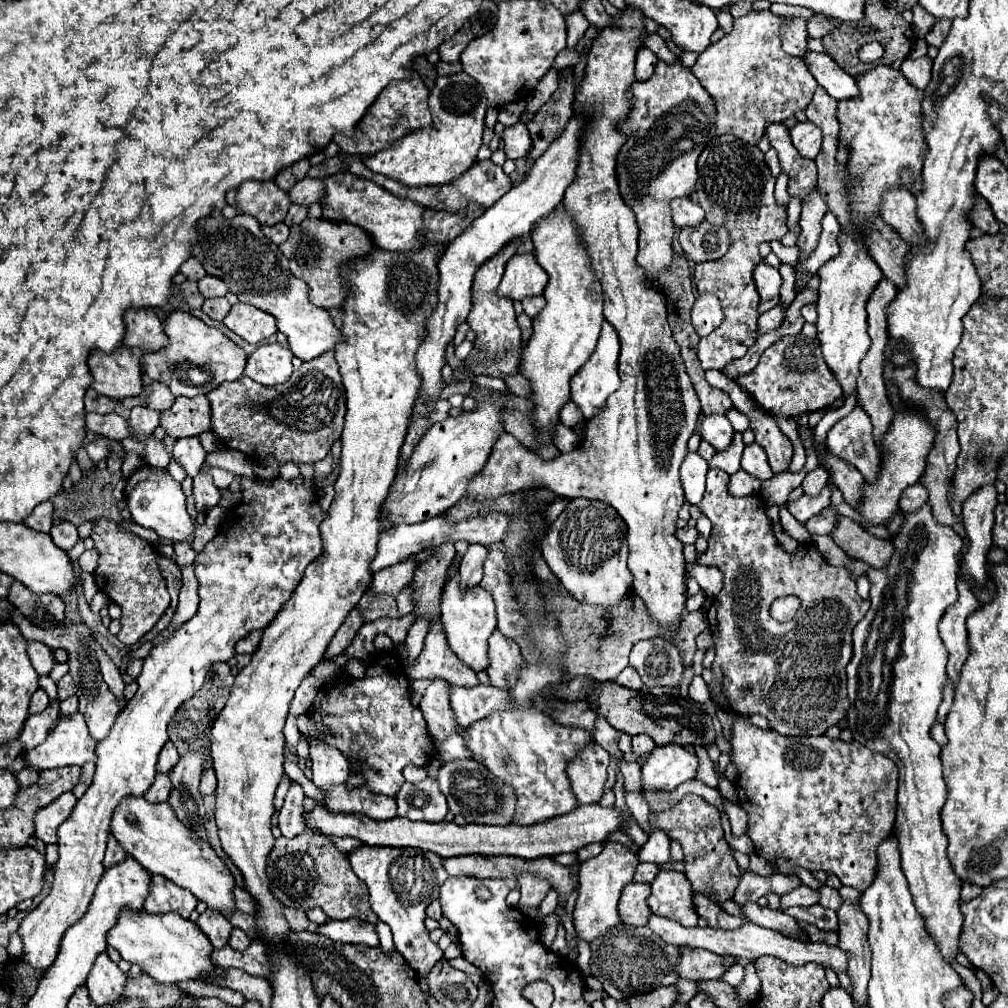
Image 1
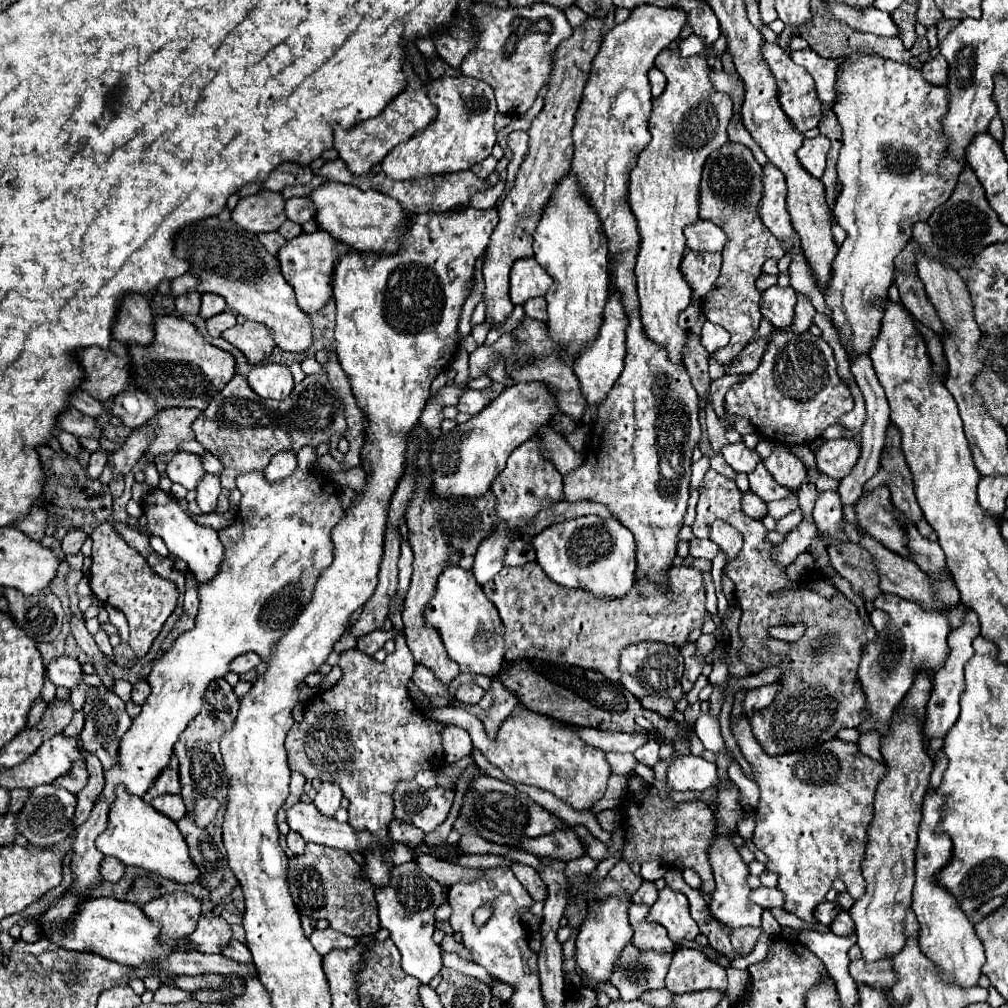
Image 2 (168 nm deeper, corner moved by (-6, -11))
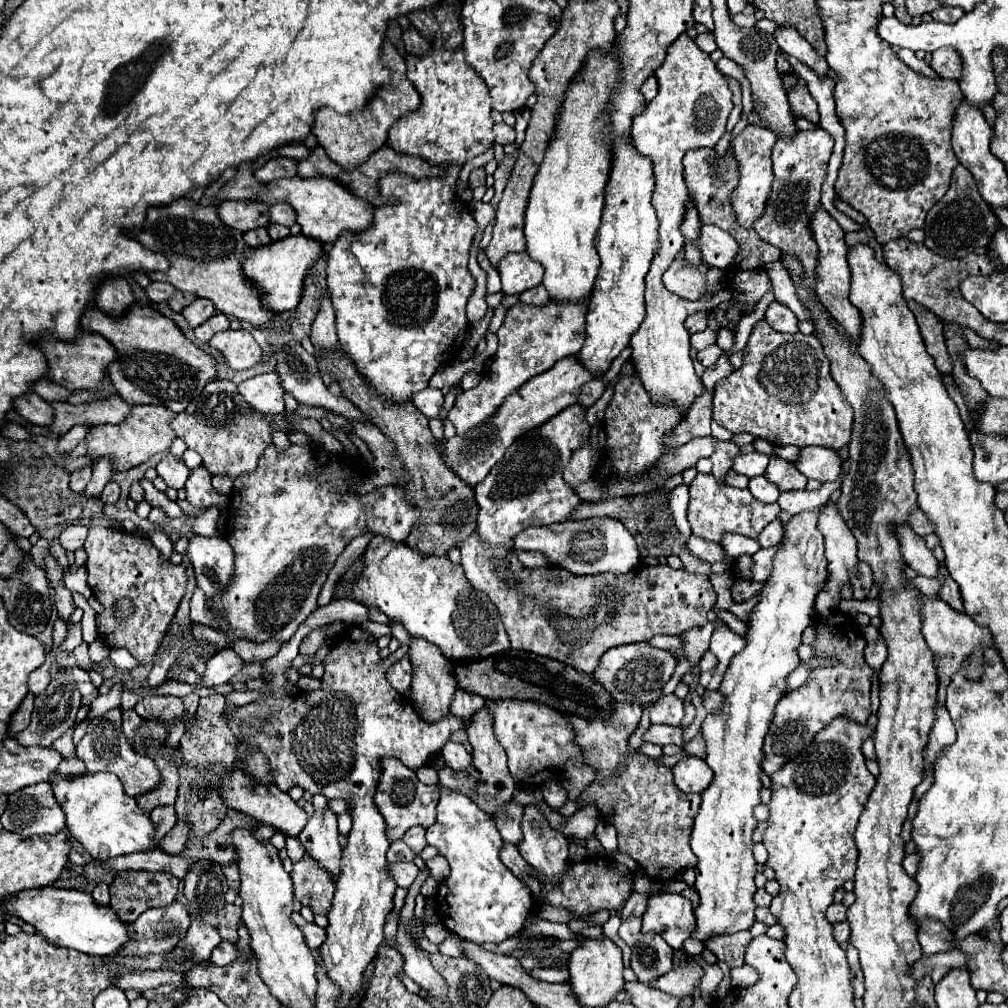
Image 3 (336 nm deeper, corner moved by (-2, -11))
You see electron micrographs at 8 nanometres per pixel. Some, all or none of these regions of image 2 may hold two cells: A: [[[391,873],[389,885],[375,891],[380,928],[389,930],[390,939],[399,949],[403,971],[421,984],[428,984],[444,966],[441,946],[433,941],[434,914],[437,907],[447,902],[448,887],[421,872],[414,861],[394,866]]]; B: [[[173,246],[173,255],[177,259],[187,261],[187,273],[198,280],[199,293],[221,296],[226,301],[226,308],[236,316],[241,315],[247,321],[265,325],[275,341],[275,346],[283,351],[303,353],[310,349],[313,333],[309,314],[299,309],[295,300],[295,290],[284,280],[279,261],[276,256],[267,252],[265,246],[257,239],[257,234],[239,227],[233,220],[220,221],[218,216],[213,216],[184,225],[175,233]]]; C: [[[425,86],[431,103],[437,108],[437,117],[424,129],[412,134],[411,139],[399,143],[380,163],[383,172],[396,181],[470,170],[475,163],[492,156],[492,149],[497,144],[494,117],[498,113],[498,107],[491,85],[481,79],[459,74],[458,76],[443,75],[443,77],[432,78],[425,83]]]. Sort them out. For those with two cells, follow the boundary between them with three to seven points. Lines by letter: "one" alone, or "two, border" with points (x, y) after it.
A: one
B: one
C: one

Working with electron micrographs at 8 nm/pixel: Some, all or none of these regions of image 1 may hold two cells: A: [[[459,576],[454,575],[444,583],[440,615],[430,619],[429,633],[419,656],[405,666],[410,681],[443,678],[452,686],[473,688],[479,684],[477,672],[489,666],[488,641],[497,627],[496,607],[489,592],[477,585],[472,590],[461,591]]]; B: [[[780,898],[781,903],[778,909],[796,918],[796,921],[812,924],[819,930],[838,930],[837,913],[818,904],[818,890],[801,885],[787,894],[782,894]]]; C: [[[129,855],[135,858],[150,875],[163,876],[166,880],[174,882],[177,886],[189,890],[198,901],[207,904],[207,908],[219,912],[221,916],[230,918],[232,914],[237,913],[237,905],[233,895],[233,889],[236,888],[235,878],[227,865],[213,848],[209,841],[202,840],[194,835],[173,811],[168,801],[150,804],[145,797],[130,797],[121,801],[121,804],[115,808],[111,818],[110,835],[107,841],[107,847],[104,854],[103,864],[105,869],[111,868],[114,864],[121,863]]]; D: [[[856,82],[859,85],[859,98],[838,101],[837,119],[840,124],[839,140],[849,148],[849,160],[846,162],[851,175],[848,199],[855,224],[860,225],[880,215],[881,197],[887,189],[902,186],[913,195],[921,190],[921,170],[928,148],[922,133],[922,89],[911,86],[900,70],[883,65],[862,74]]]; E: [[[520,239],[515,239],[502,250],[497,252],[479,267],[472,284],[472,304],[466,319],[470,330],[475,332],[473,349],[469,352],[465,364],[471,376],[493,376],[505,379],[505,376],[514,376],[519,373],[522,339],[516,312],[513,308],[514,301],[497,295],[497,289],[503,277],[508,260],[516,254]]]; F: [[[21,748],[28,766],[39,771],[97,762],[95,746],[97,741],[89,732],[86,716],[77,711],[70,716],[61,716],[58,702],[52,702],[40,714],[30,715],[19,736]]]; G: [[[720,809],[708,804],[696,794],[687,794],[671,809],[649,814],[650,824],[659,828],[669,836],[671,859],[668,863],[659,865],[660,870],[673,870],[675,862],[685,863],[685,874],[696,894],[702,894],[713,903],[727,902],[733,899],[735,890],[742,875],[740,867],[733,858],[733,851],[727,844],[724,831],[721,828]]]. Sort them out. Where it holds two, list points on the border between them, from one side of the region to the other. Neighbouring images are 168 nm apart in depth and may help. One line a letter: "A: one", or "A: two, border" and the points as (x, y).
A: two, border (440, 614), (441, 628), (444, 631), (445, 640), (449, 648), (476, 673)
B: two, border (817, 903), (815, 902), (807, 906), (791, 906), (785, 911)
C: two, border (110, 835), (118, 841), (118, 844), (128, 854)
D: one
E: one
F: two, border (61, 716), (56, 720), (42, 741), (35, 747), (23, 752)
G: two, border (671, 840), (675, 839), (679, 843), (684, 854), (684, 860)

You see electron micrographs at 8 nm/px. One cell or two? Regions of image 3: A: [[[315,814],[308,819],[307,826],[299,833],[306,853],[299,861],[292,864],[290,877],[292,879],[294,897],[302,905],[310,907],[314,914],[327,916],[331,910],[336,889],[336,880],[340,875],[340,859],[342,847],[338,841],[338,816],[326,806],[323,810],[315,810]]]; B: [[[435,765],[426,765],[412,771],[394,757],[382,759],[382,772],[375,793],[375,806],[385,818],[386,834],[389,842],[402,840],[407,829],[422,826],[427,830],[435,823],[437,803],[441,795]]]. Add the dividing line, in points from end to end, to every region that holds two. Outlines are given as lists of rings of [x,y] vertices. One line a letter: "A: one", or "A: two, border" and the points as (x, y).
A: two, border (306, 852), (315, 858), (335, 880)
B: two, border (416, 772), (416, 777), (421, 782), (437, 785)

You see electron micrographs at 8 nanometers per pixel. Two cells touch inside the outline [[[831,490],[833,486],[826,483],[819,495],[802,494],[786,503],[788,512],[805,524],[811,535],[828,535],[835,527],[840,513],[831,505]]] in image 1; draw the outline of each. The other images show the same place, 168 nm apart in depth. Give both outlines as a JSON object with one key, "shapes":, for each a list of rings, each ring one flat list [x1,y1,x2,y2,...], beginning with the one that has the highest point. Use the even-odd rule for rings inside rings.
{"shapes":[[[826,483,826,486,821,489,819,495,802,494,793,501,787,501,787,510,797,521,805,524,812,516,820,514,821,510,830,506,831,490,833,490,833,486]],[[830,504,828,508,821,510,820,514,812,516,810,520,805,523,807,531,811,535,828,535,835,527,836,520,840,513,836,508]]]}

